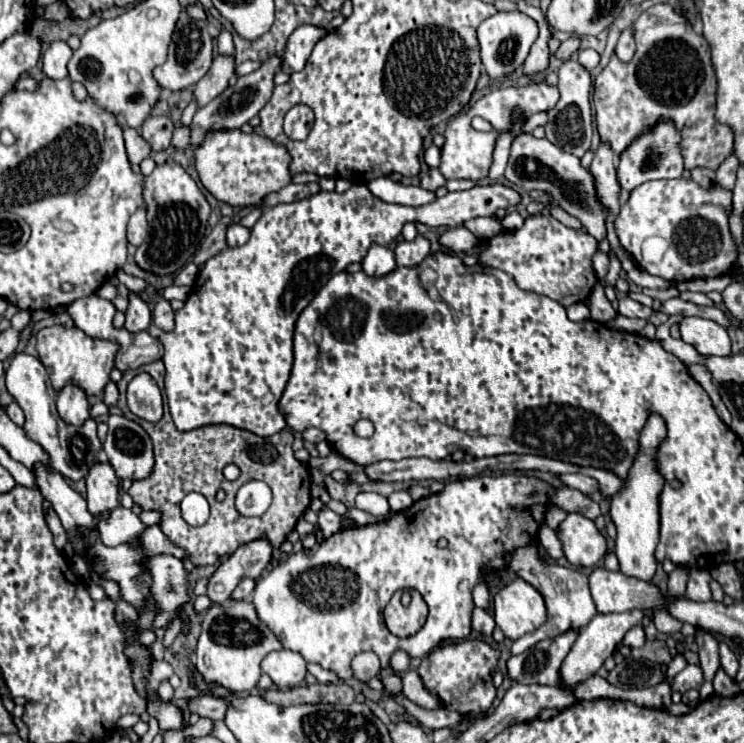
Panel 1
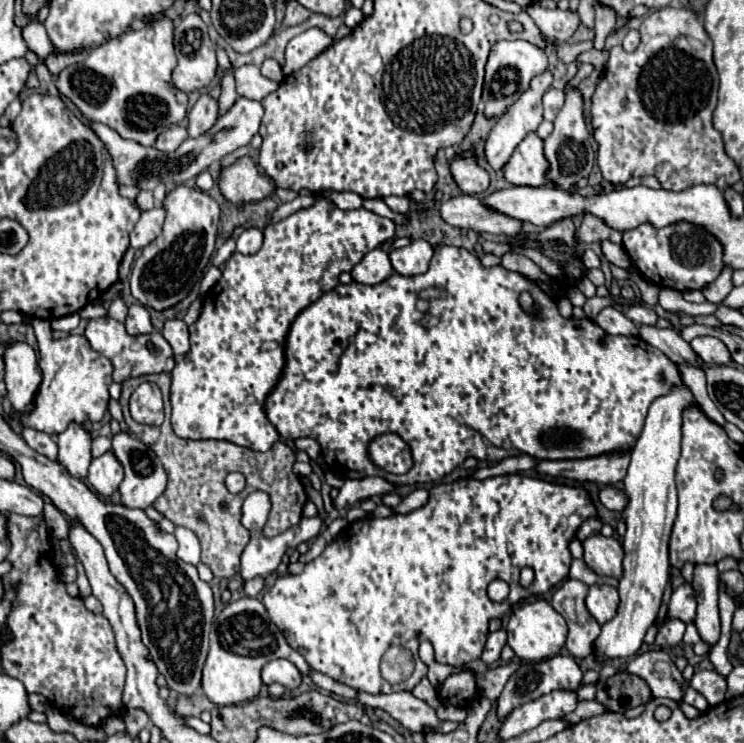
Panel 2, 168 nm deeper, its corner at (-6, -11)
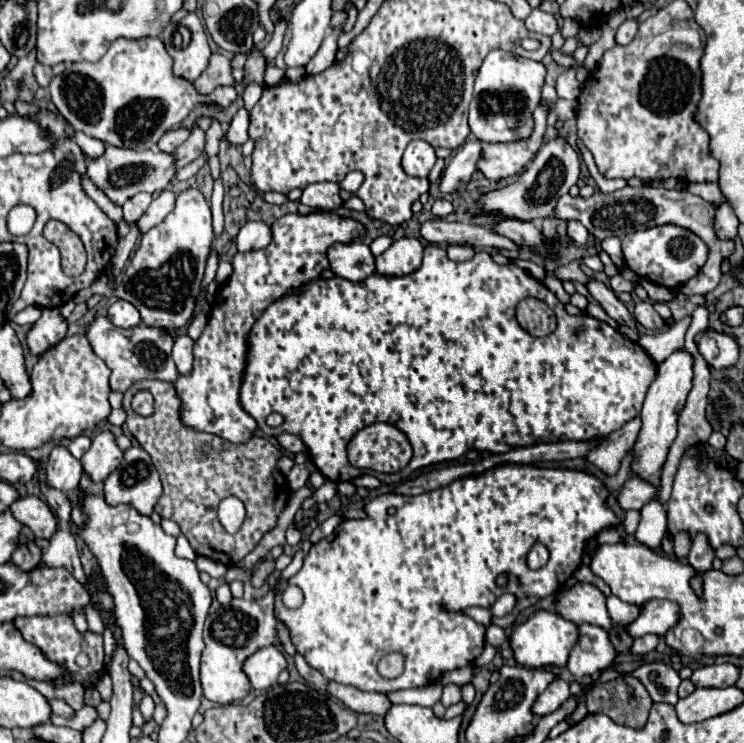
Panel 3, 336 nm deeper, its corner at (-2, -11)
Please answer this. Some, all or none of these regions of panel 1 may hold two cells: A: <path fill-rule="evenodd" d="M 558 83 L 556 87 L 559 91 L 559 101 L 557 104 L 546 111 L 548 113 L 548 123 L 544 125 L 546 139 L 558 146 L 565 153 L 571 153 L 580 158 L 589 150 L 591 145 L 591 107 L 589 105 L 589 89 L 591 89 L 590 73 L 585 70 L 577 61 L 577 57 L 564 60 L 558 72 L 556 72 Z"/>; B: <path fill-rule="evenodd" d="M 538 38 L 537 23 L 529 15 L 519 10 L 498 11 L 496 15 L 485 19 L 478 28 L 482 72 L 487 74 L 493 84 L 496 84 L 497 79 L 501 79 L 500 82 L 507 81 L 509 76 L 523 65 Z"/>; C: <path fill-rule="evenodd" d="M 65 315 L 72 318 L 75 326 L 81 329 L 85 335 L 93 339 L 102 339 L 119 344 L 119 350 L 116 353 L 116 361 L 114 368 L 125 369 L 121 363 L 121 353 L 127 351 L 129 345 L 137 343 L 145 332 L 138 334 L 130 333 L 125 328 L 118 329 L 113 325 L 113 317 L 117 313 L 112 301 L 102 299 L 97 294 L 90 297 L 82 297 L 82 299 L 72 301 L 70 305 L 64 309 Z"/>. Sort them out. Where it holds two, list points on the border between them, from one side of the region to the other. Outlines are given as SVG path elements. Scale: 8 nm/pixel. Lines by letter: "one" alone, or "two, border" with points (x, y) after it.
A: one
B: one
C: one

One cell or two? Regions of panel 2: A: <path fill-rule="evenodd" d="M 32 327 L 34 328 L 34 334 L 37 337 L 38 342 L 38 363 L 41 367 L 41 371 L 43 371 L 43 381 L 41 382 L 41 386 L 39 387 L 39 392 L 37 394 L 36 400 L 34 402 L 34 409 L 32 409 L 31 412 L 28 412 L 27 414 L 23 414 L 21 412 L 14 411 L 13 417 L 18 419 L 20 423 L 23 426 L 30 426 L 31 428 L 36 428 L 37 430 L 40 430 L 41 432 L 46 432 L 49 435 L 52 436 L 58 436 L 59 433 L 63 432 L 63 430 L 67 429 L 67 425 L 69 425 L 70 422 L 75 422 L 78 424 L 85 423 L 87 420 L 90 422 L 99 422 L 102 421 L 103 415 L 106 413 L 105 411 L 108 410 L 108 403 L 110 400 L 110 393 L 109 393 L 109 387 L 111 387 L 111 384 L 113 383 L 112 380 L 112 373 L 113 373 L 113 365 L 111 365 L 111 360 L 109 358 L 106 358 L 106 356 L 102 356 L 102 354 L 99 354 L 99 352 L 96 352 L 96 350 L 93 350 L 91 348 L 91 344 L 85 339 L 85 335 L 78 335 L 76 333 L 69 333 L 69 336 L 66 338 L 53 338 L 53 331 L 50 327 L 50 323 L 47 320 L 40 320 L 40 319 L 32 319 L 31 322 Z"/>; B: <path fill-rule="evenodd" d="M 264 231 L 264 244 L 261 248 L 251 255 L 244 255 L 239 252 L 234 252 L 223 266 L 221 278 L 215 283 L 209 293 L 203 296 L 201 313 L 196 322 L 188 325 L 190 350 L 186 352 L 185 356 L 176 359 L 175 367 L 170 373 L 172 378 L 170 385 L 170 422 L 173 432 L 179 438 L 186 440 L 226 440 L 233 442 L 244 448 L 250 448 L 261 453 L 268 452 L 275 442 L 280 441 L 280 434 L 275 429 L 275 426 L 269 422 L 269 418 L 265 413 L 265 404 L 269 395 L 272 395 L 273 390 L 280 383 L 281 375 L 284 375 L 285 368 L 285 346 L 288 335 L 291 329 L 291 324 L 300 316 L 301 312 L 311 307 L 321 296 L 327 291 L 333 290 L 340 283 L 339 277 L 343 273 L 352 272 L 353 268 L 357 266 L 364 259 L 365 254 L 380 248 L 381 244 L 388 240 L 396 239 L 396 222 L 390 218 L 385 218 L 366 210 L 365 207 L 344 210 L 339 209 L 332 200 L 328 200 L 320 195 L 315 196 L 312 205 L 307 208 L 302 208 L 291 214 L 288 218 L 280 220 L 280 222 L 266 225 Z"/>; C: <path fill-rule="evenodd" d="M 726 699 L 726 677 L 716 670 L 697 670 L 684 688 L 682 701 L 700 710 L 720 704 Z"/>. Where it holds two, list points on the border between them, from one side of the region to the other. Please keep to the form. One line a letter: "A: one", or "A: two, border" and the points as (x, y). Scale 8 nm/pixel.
A: one
B: one
C: two, border (686, 686), (690, 685), (698, 691), (710, 706)

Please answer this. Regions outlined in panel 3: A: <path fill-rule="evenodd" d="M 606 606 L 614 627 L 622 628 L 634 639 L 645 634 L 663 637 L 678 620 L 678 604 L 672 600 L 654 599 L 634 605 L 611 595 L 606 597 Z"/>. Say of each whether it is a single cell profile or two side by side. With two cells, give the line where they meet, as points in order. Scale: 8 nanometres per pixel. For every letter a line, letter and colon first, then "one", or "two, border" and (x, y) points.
A: two, border (640, 605), (636, 617), (622, 628)

